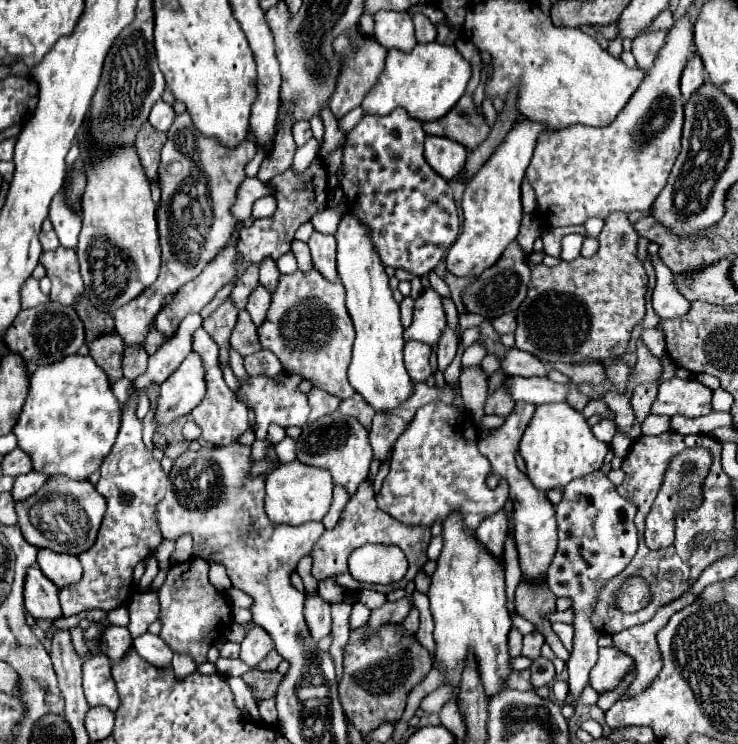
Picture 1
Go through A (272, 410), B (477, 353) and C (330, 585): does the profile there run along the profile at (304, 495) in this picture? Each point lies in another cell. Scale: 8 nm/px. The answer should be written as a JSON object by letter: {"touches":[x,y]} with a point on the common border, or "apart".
{"A":"apart","B":"apart","C":"apart"}

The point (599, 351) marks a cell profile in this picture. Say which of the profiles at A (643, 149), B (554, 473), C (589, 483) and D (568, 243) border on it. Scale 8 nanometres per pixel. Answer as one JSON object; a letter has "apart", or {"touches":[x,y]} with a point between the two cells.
{"A":{"touches":[615,211]},"B":"apart","C":"apart","D":{"touches":[571,259]}}

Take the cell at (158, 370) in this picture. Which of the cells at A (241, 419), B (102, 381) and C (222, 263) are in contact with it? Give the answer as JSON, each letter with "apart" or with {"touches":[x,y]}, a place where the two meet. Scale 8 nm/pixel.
{"A":{"touches":[192,337]},"B":"apart","C":{"touches":[180,322]}}

